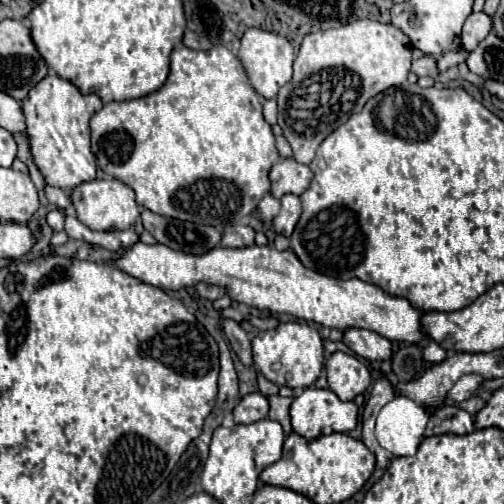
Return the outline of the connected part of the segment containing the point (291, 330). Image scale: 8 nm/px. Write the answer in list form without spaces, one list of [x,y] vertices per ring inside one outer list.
[[[281,323],[271,331],[261,331],[253,339],[255,367],[275,385],[287,385],[291,389],[309,387],[317,381],[323,369],[323,339],[319,331],[309,323]]]

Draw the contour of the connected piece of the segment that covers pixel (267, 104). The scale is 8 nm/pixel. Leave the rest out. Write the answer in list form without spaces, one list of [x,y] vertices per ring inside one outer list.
[[[265,99],[263,101],[263,117],[269,125],[277,123],[277,101],[275,99]]]

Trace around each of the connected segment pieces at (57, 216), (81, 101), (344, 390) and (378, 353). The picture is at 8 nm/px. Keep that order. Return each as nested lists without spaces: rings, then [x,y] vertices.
[[[53,209],[53,211],[47,213],[47,223],[49,223],[49,227],[53,231],[61,231],[63,229],[63,221],[65,221],[65,217],[63,217],[63,213],[59,209]]]
[[[49,73],[29,91],[21,107],[27,125],[25,135],[29,139],[29,153],[45,177],[45,183],[59,189],[73,189],[83,181],[93,181],[97,163],[89,147],[89,119],[103,107],[101,99],[93,93],[83,95],[73,83]]]
[[[335,351],[327,363],[327,381],[329,389],[337,393],[341,401],[353,401],[359,393],[363,393],[371,385],[371,375],[367,367],[353,355]]]
[[[347,329],[343,343],[353,349],[359,357],[375,363],[375,361],[387,361],[393,355],[391,341],[383,335],[377,335],[375,331],[367,329]]]

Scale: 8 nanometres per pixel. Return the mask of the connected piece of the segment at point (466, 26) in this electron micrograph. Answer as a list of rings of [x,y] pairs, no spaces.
[[[471,13],[463,23],[461,31],[461,45],[467,51],[473,51],[491,31],[491,17],[485,13]]]

